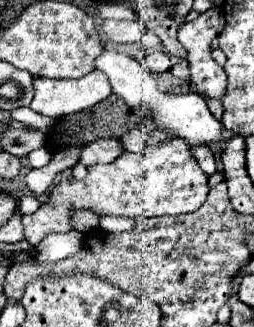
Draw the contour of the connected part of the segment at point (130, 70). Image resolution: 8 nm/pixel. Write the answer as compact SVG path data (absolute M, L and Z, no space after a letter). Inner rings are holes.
M105 50L97 60L95 66L107 74L113 92L125 100L127 106L147 106L151 110L151 118L155 122L155 128L169 130L169 134L185 138L191 146L221 146L223 142L223 124L209 112L207 102L189 92L189 94L173 94L173 92L161 92L157 86L153 86L153 72L149 72L141 62L137 62L131 56Z

